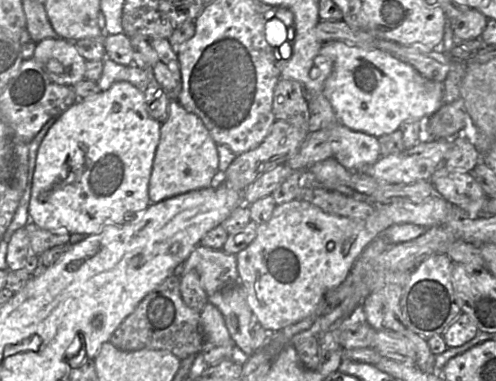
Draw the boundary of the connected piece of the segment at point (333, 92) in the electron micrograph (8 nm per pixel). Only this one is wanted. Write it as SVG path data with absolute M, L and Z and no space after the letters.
M328 41L322 45L320 55L333 62L324 95L339 122L351 130L380 138L402 128L405 122L430 118L445 104L444 82L426 78L413 66L388 52Z

